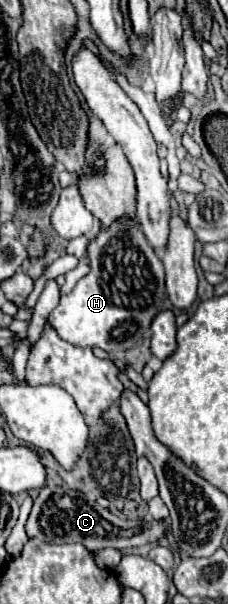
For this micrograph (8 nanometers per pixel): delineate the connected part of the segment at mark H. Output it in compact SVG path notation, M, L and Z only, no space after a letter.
M120 217L112 225L102 225L90 239L86 257L90 259L90 273L68 295L60 297L48 321L72 345L100 347L120 355L142 339L152 319L162 311L164 265L146 241L140 223L132 217Z

